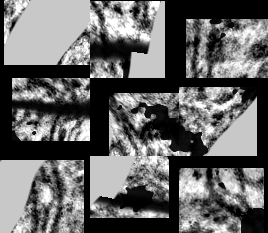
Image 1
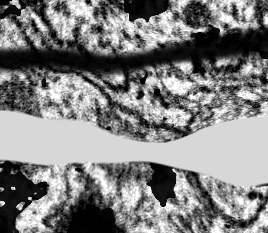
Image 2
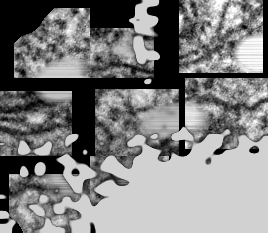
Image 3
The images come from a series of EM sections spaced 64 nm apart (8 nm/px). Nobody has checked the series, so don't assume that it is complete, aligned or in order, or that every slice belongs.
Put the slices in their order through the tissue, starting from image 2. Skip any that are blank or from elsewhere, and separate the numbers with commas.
2, 1, 3

